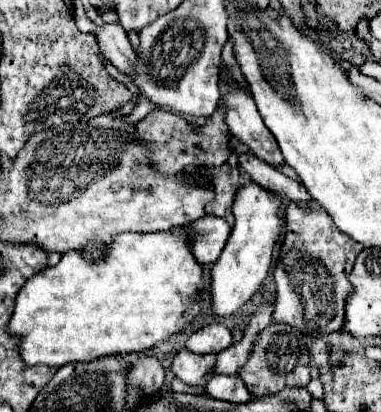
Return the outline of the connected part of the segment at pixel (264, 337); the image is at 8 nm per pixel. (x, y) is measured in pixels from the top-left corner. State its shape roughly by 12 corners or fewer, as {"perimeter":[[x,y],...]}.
{"perimeter":[[270,323],[238,375],[252,395],[306,387],[310,351]]}

